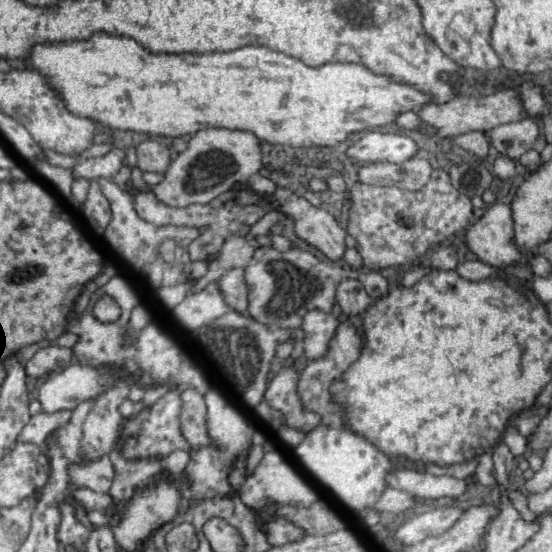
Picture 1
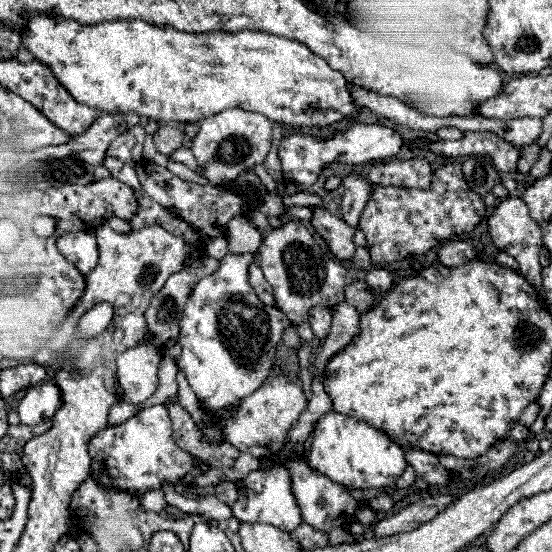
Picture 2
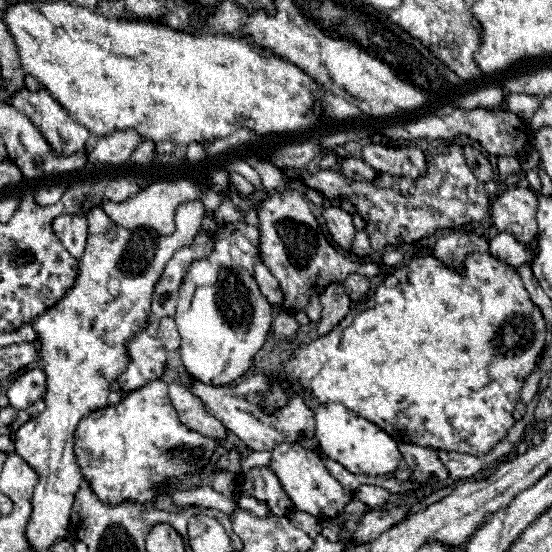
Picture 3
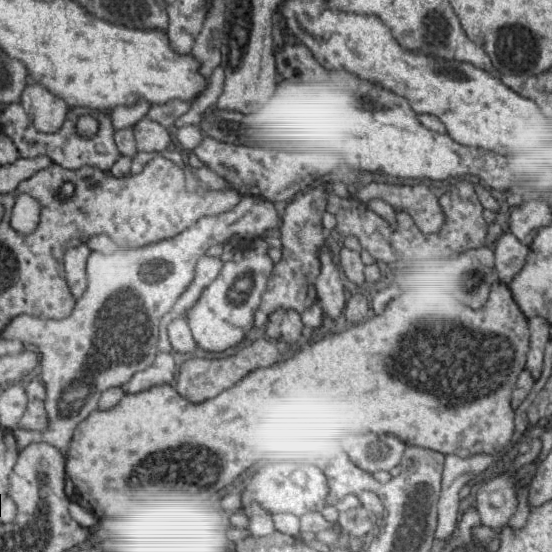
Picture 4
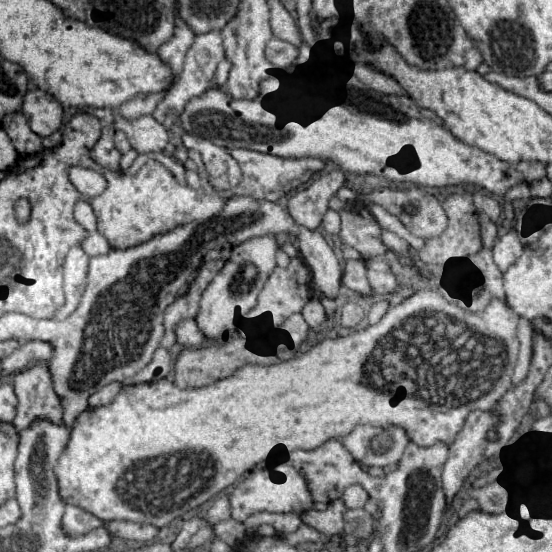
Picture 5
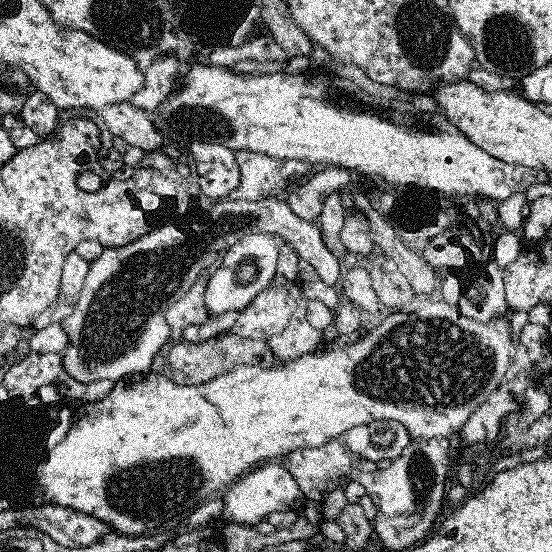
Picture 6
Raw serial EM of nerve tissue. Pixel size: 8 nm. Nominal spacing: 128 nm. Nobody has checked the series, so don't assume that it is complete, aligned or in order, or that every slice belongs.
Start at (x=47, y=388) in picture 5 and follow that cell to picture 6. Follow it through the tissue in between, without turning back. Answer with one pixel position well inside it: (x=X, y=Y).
(x=22, y=381)

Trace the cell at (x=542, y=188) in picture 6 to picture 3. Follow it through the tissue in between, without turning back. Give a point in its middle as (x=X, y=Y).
(x=548, y=140)

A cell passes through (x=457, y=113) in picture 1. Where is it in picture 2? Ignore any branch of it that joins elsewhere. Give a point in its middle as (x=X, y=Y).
(x=531, y=96)

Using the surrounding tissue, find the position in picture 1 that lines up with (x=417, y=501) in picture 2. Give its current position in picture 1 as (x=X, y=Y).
(x=397, y=520)

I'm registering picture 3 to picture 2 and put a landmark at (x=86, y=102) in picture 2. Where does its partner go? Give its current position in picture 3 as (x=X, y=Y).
(x=91, y=123)

